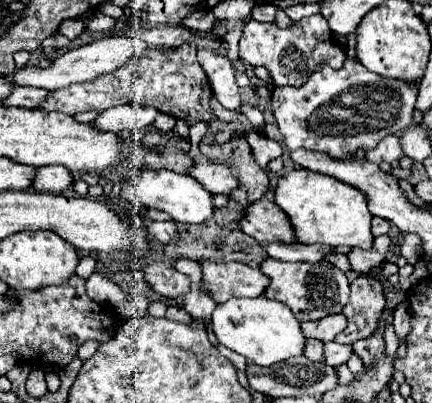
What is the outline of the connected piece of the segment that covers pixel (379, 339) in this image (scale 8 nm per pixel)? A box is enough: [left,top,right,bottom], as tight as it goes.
[354,309,388,367]

